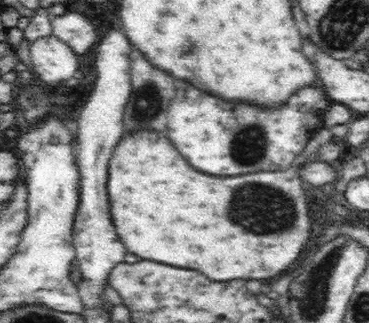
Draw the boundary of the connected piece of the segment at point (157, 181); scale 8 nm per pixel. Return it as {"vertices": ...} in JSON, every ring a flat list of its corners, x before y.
{"vertices":[[138,130,138,132,124,132,118,143,114,144,108,160,108,182,106,182,106,193,110,201,110,216,116,235,124,244,128,252,132,252,146,261,156,261,165,265,175,266,181,269,200,270,213,281,232,281,241,278,272,278,286,268,290,268,302,254,302,248,306,248,306,242,312,236,312,222,308,214,308,200,306,194,302,196,302,179,300,168,292,164,292,168,286,171,256,172,244,174,239,177,212,177,198,170,192,170,192,166,181,156,176,145,169,140,164,133,153,132,153,130]]}

